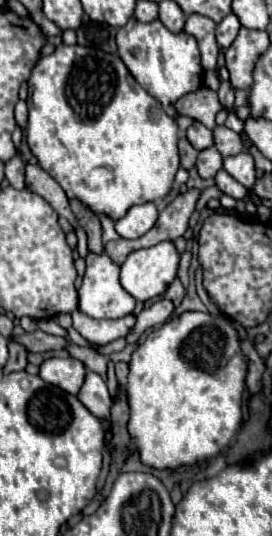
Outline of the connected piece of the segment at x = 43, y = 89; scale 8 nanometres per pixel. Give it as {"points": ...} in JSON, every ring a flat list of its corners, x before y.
{"points":[[58,44,54,48,52,54,40,58,40,62,36,64,30,80,28,80,28,130,26,130,26,140,28,140,28,146,32,150,32,154,40,160,40,168,46,170,66,192,68,198,78,198,80,202,84,202,92,212,96,214,106,214,110,216,112,220,118,220,126,214,126,210,134,204,144,204,144,202,154,202,158,198,164,198,170,188,172,188,172,182,174,182,174,176,180,168,180,162,178,162,178,126,174,122,174,118,170,118,164,110,162,110,162,104,150,96,136,80,134,76,128,72,128,68,124,66,124,62,120,60,118,54,108,54,108,52,102,52,102,50,92,50,92,48,86,48,86,46,68,46,68,44]]}

